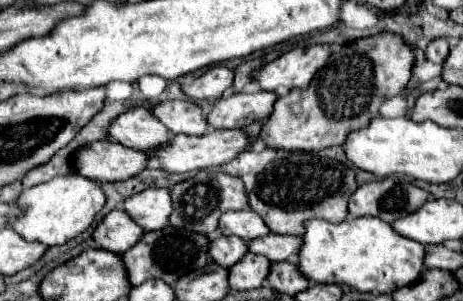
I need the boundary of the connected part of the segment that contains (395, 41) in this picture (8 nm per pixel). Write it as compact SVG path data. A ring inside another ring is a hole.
M382 32L340 46L308 88L290 90L276 102L260 136L266 146L282 150L316 152L330 146L342 146L350 132L366 128L370 120L380 114L380 106L388 98L402 94L410 80L412 64L414 54L410 46L396 34Z

